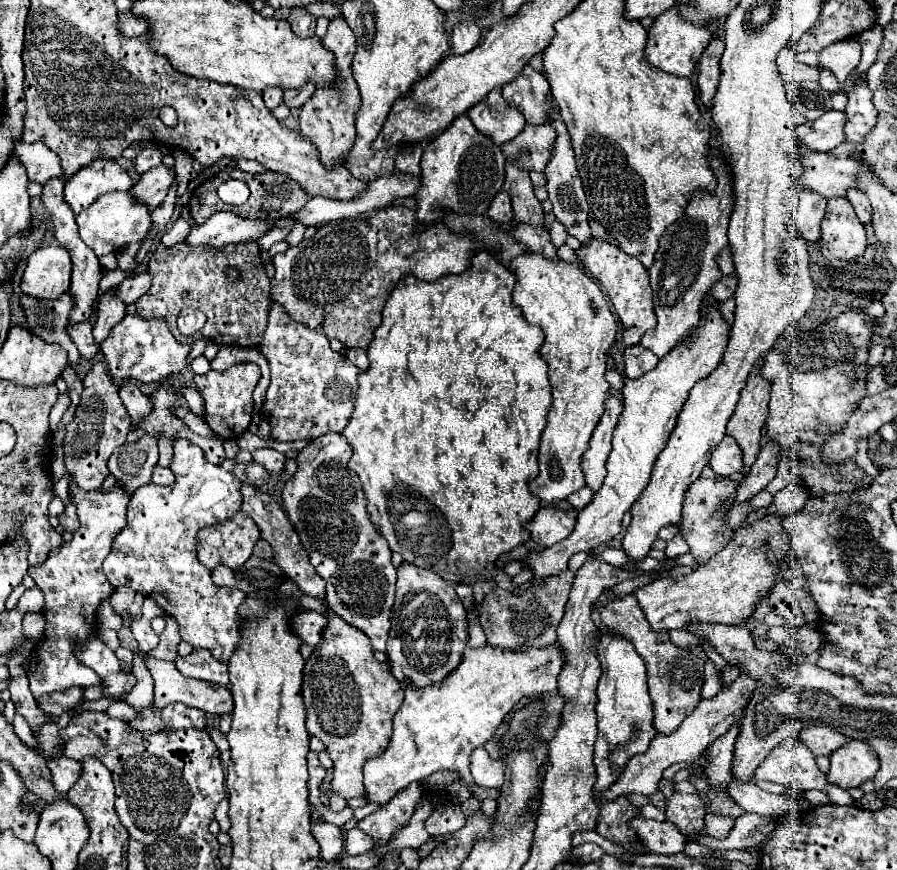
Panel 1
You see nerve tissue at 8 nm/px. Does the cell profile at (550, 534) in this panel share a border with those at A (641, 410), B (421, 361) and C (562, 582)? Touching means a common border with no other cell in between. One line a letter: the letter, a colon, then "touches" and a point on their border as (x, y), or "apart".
A: touches (568, 535)
B: touches (528, 521)
C: apart

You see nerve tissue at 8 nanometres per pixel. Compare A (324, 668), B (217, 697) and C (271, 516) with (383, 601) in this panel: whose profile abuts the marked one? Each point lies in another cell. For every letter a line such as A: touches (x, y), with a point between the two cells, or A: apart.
A: touches (349, 624)
B: apart
C: touches (303, 547)

